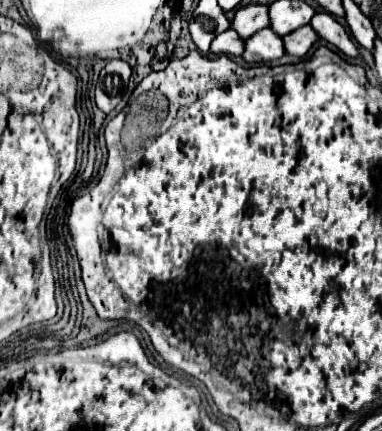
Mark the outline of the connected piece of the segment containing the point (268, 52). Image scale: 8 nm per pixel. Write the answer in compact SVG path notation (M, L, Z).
M262 29L246 41L246 51L242 57L246 63L260 65L260 63L280 59L284 53L286 51L284 51L282 37L276 35L272 29Z

